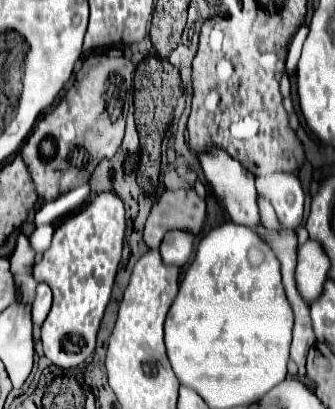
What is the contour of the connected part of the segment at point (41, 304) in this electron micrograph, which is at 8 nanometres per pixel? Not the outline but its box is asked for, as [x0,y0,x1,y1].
[32,283,52,325]

